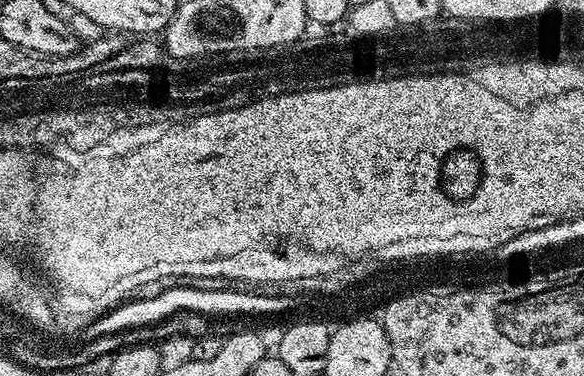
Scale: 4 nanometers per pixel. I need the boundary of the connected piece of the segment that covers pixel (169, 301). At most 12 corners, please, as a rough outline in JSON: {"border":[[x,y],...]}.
{"border":[[167,288],[128,299],[92,320],[89,332],[156,324],[169,314],[285,312],[289,296]]}

